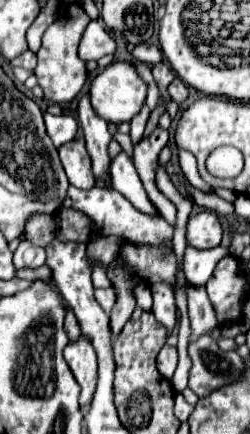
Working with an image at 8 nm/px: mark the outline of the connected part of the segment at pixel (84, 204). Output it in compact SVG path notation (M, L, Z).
M69 188L67 200L63 202L63 208L73 206L81 212L85 212L95 224L99 234L117 234L123 236L125 240L133 242L133 244L149 244L149 246L163 246L167 252L173 248L173 228L169 224L165 224L165 220L161 220L161 216L151 216L151 214L143 214L139 212L125 196L121 196L117 190L105 190L105 188L89 188L89 190L77 190L77 188Z

